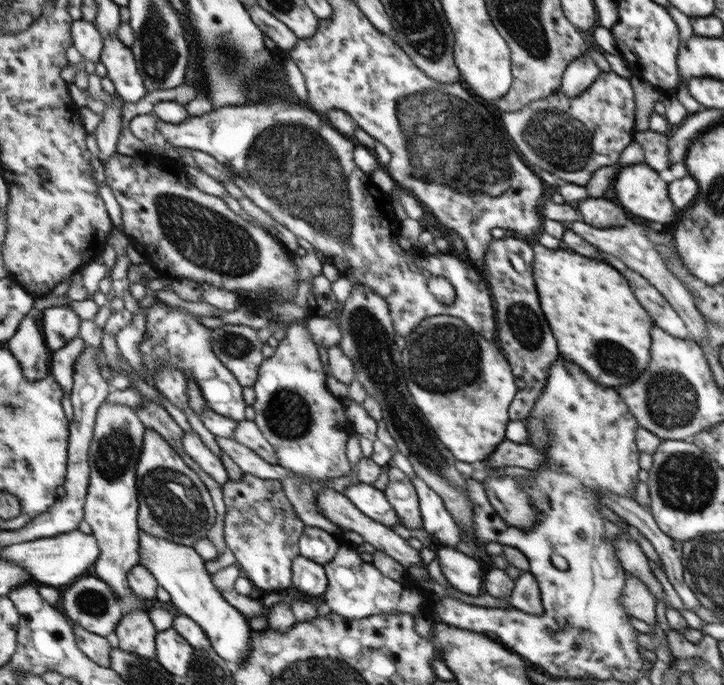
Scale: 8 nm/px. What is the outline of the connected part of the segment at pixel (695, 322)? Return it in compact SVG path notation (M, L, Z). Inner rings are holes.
M572 221L571 223L566 224L566 229L569 229L576 233L576 235L584 238L586 242L590 242L596 249L600 251L604 250L604 252L616 256L616 258L622 260L628 268L632 268L634 272L638 272L638 274L641 274L646 278L652 286L655 286L664 295L664 298L672 308L674 308L674 311L676 311L680 318L682 318L682 321L686 323L690 338L698 343L707 332L705 322L702 320L702 316L696 309L695 297L692 292L671 273L671 270L666 266L663 258L656 252L656 249L654 249L652 239L648 239L644 236L644 232L642 232L640 226L640 223L638 223L638 226L632 224L632 226L622 226L622 228L598 230L598 228L588 226L585 222Z

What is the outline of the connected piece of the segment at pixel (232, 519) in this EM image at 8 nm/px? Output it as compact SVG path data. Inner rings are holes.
M243 473L240 480L222 486L226 506L225 542L237 558L236 564L253 586L279 592L292 584L292 561L299 555L299 538L307 527L283 491L281 481Z

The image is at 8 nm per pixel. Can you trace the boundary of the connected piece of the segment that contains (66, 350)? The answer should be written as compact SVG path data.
M75 336L70 343L65 344L64 347L53 351L52 367L49 372L63 389L66 395L70 396L73 387L73 366L87 344L81 336Z

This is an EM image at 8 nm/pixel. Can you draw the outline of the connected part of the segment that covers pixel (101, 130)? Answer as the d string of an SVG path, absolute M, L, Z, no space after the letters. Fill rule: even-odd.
M111 104L111 106L108 106L104 111L102 122L94 132L100 150L99 159L103 164L113 154L117 153L117 142L122 132L121 110L122 104Z

